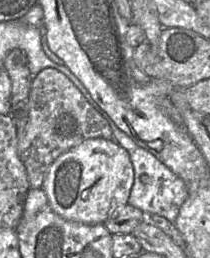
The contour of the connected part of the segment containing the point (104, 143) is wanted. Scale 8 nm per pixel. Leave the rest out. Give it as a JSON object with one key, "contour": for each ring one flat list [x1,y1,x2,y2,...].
{"contour":[[87,139,60,155,49,167,43,181,51,209,66,220,103,224,120,207,128,204,134,169,128,151,114,139]]}

